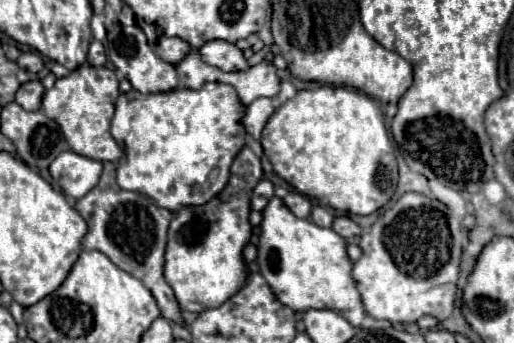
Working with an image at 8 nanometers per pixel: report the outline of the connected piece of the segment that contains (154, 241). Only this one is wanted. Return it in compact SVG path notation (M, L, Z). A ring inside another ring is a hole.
M105 162L99 184L75 202L75 208L89 224L89 232L83 238L85 250L103 252L113 264L121 270L139 278L155 296L163 318L185 324L181 316L181 306L173 294L173 288L165 282L163 266L165 266L165 246L167 246L167 228L173 214L165 208L159 208L151 198L127 192L117 184L117 164Z

